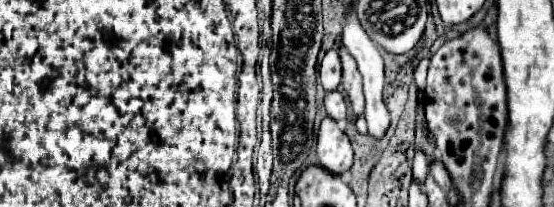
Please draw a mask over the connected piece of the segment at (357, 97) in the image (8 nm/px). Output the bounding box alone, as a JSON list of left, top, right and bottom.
[339,50,363,118]

